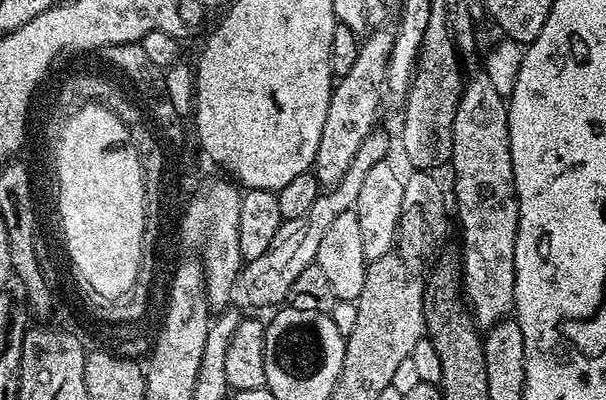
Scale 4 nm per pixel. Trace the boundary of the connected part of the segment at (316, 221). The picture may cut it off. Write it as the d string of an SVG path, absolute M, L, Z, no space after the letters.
M375 130L363 138L363 146L359 146L355 158L351 161L351 166L347 169L347 174L339 178L339 182L334 188L322 191L320 196L315 198L311 210L307 214L302 214L300 218L282 220L279 230L275 230L275 238L271 238L271 246L267 246L267 251L261 257L248 261L242 267L239 277L239 292L245 295L245 300L249 304L254 304L257 308L276 309L284 305L289 298L289 291L299 278L299 273L307 270L317 259L319 254L319 241L323 238L323 233L339 218L339 214L354 211L357 207L359 190L363 186L365 176L375 166L375 162L386 159L389 152L389 136L381 130Z

